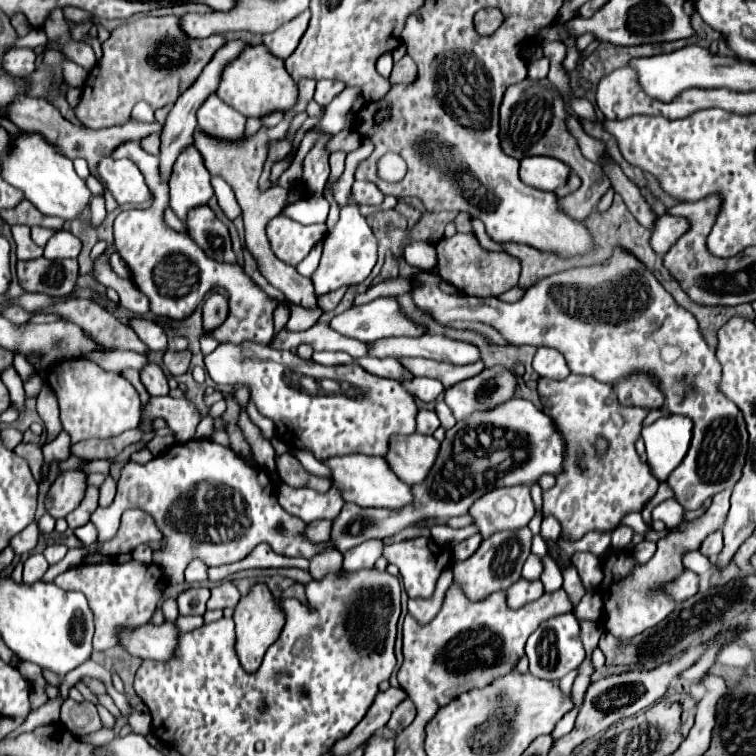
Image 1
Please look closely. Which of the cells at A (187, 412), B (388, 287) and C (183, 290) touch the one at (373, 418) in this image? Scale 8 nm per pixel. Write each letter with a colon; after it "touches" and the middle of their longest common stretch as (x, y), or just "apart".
A: apart
B: apart
C: touches (243, 342)

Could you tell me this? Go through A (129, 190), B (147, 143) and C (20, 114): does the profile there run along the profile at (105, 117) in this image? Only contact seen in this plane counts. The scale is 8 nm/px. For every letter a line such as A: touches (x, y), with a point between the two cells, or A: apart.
A: apart
B: apart
C: touches (104, 127)

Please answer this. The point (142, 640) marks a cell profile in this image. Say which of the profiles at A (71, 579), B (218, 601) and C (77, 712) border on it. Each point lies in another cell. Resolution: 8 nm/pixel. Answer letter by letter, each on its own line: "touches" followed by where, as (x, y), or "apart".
A: touches (128, 628)
B: apart
C: apart

